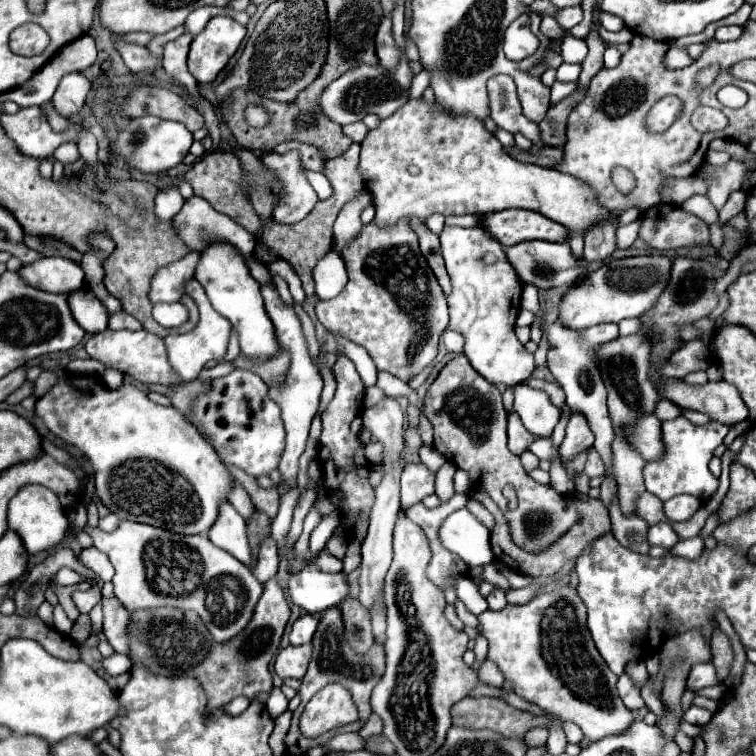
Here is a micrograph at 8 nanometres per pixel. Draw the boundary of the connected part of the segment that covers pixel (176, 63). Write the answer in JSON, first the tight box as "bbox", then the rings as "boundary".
{"bbox":[163,34,201,98],"boundary":[[[183,34],[177,40],[167,42],[165,44],[165,54],[163,54],[163,68],[167,70],[167,74],[171,78],[175,78],[179,84],[187,86],[189,92],[199,98],[201,96],[199,90],[193,88],[193,86],[197,86],[197,80],[187,70],[187,52],[189,52],[191,40],[193,40],[193,36]]]}

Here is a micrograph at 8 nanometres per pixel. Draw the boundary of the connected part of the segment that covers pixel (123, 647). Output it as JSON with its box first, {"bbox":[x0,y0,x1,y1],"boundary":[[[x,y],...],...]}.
{"bbox":[103,598,129,654],"boundary":[[[103,598],[103,634],[107,636],[109,644],[115,648],[115,652],[129,654],[129,640],[127,640],[127,622],[129,612],[117,598]]]}

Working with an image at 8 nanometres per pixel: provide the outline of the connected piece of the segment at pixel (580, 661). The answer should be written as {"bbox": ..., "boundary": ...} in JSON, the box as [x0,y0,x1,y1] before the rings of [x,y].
{"bbox":[479,586,633,746],"boundary":[[[563,586],[555,592],[541,594],[533,598],[531,602],[523,606],[507,604],[503,610],[487,610],[479,614],[483,636],[489,640],[489,658],[499,666],[499,670],[505,674],[505,680],[509,680],[515,688],[515,692],[525,698],[531,704],[537,704],[539,708],[559,716],[561,720],[575,722],[585,738],[581,746],[587,746],[591,742],[597,742],[605,736],[617,736],[623,734],[633,724],[633,712],[621,702],[617,694],[617,676],[605,666],[605,660],[601,654],[597,654],[597,648],[593,646],[589,628],[587,628],[587,610],[581,598],[577,596],[577,590]]]}

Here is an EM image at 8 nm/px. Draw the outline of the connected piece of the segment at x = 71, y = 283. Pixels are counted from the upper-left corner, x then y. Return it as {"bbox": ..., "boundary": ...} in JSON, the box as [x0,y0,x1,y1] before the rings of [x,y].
{"bbox":[19,258,85,292],"boundary":[[[41,258],[39,262],[27,264],[19,270],[19,276],[25,278],[31,286],[45,292],[75,292],[85,286],[85,274],[81,266],[69,258]]]}

